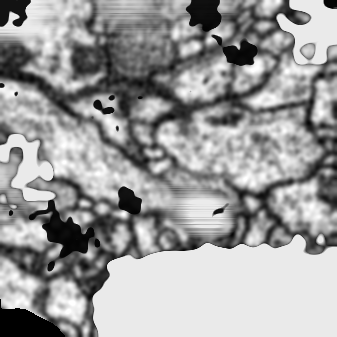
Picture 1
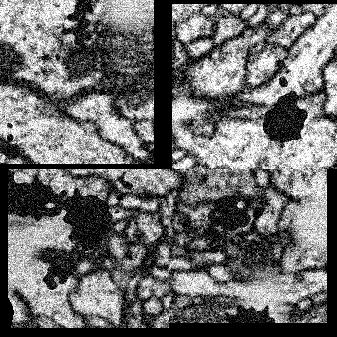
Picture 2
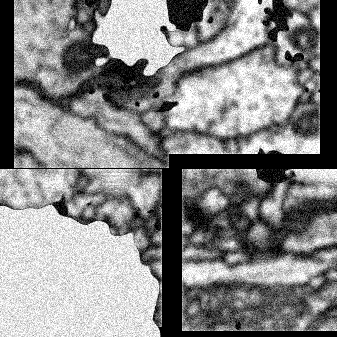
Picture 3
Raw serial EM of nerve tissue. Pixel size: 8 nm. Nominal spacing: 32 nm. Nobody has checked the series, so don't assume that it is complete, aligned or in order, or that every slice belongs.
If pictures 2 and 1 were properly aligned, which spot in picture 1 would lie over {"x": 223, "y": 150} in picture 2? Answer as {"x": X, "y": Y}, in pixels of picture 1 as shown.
{"x": 205, "y": 152}

